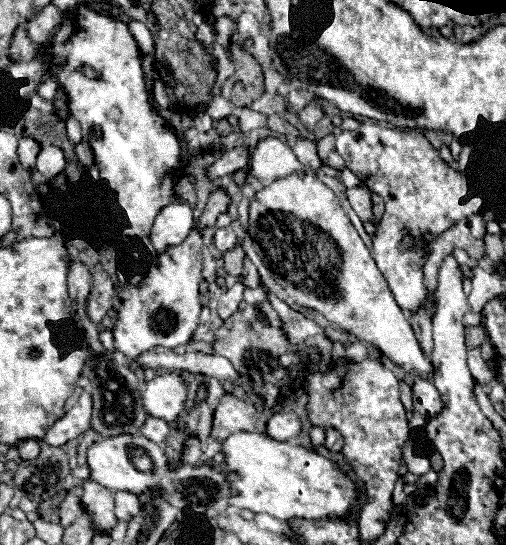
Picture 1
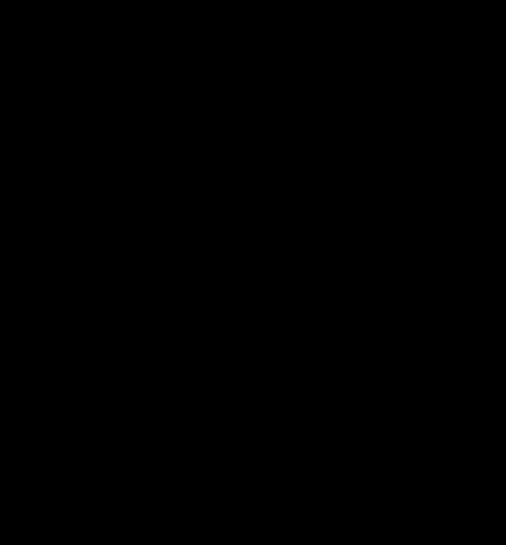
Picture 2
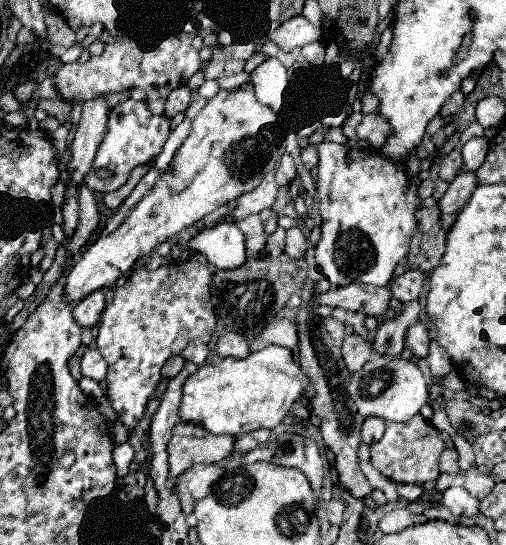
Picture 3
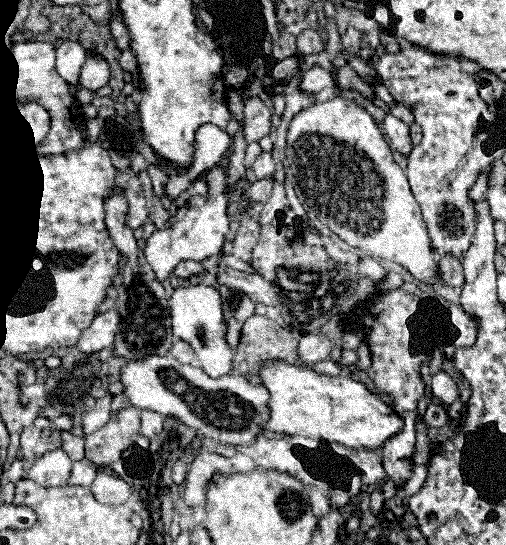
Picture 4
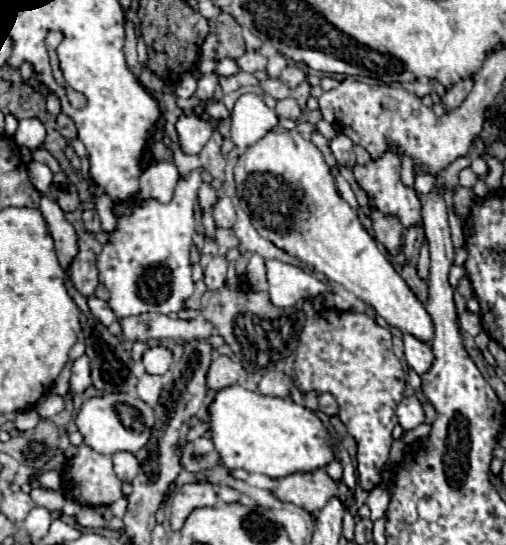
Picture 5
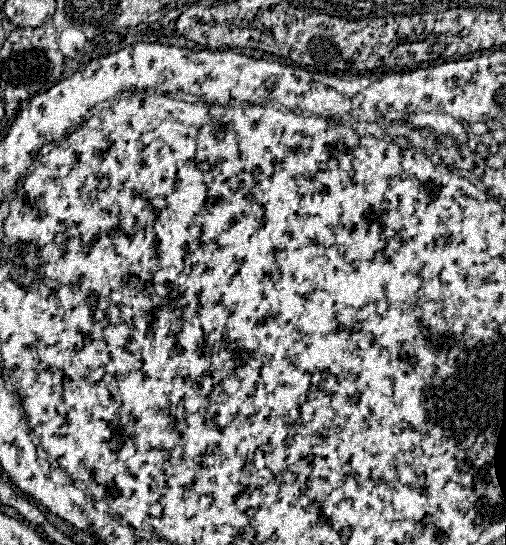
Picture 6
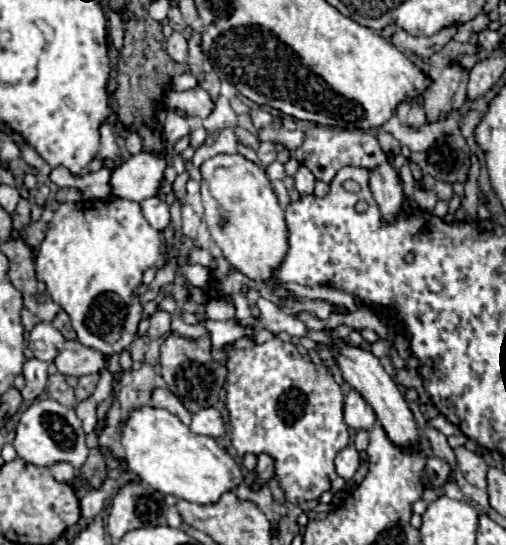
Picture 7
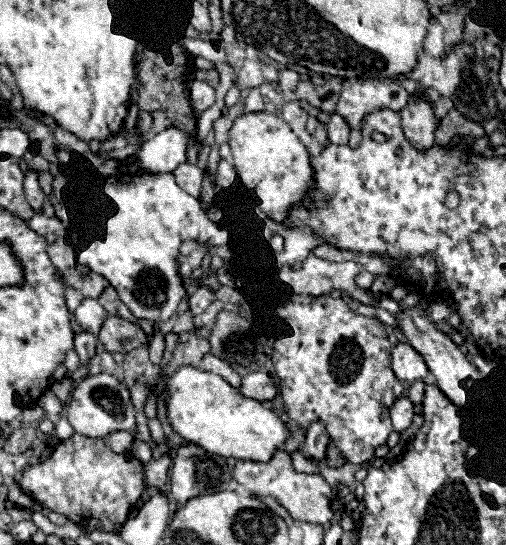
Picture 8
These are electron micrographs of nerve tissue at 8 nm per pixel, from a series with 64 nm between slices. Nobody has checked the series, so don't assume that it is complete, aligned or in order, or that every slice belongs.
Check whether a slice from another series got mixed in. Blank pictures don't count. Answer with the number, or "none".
6

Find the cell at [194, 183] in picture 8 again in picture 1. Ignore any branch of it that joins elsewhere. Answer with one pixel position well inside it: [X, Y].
[225, 238]

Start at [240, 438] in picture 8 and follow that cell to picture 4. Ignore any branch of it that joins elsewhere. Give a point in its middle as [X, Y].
[303, 405]

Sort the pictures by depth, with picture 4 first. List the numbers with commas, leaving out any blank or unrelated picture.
4, 1, 5, 3, 7, 8

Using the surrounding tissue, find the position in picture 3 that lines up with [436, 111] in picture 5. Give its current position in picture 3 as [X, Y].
[83, 62]

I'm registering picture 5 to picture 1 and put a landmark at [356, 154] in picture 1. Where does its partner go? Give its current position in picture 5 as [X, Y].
[340, 110]

